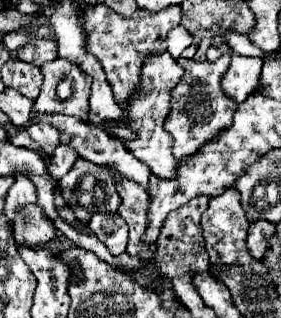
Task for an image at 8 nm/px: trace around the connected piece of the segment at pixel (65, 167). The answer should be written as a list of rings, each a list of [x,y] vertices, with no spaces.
[[[58,145],[58,149],[52,155],[52,161],[48,165],[48,171],[54,179],[60,179],[62,175],[66,175],[70,171],[70,167],[74,165],[74,161],[78,159],[78,155],[74,153],[74,149],[70,149],[70,145]]]

